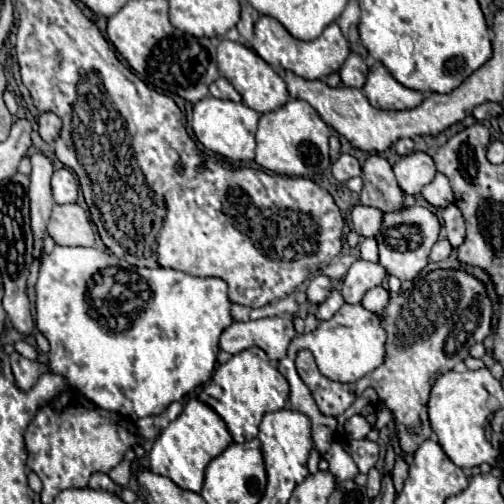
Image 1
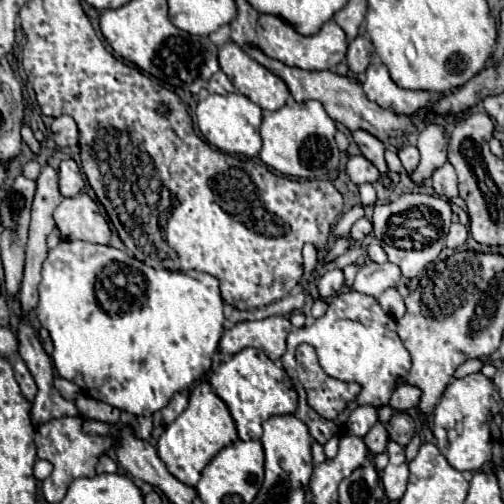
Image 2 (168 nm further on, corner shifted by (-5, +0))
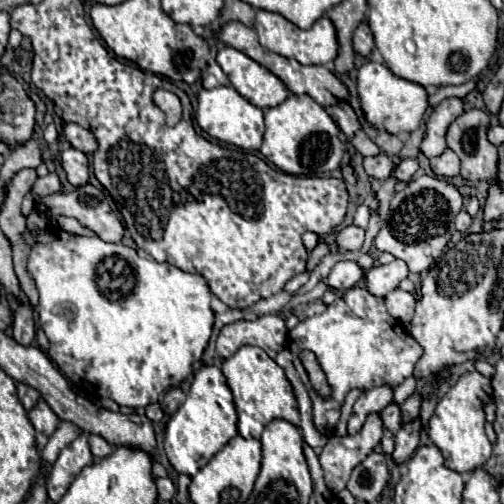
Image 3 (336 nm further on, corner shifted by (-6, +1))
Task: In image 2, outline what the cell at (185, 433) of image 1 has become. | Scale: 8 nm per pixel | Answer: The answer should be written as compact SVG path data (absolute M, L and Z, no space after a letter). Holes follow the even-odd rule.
M201 381L193 387L189 395L189 407L161 433L157 441L157 451L167 469L185 485L195 487L203 467L229 443L237 441L237 429L229 409L221 397L213 391L209 381Z

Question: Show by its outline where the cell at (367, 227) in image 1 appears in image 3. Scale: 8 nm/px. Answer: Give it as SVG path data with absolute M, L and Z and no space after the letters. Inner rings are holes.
M354 224L342 228L338 232L338 236L336 236L336 246L342 252L346 252L346 250L360 250L362 242L364 242L364 228L354 226Z

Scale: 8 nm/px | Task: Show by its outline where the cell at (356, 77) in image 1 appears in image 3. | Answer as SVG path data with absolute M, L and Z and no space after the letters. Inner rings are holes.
M362 22L356 32L354 32L354 52L362 58L366 58L374 48L374 40L372 40L372 34L370 34L370 28L366 22Z

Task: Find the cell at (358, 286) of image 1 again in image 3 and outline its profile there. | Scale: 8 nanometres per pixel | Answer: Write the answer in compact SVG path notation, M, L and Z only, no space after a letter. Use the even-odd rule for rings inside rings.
M394 260L386 266L374 266L364 274L366 288L374 296L386 296L390 290L398 288L398 284L408 276L408 268L402 260Z

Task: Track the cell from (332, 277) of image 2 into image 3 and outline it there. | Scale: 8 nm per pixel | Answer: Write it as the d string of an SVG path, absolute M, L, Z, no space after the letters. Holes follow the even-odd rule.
M338 262L334 268L332 268L332 272L330 272L330 276L326 278L326 284L332 288L332 290L336 290L336 292L344 292L344 290L348 290L348 288L352 288L352 286L356 286L358 282L360 282L360 278L362 278L362 268L356 264L356 262Z

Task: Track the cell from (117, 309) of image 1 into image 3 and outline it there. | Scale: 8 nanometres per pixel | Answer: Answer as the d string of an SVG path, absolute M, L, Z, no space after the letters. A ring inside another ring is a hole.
M48 226L44 232L38 232L38 234L24 234L24 240L32 248L30 260L28 260L28 270L34 278L38 294L40 294L38 312L40 312L40 326L44 328L44 332L48 336L48 342L50 342L48 356L56 362L56 366L60 368L60 372L68 380L72 380L74 384L78 384L80 388L88 390L94 396L114 400L118 406L130 406L130 408L144 406L146 408L150 404L156 404L158 398L170 386L178 386L182 380L186 380L192 374L192 364L202 358L202 352L208 346L208 340L212 336L212 326L214 326L214 312L212 312L212 306L210 306L214 294L212 294L204 276L182 272L180 268L170 266L170 264L158 264L152 258L140 258L134 248L128 248L124 244L110 244L110 242L104 242L100 238L68 234L68 232L58 230L54 226Z

